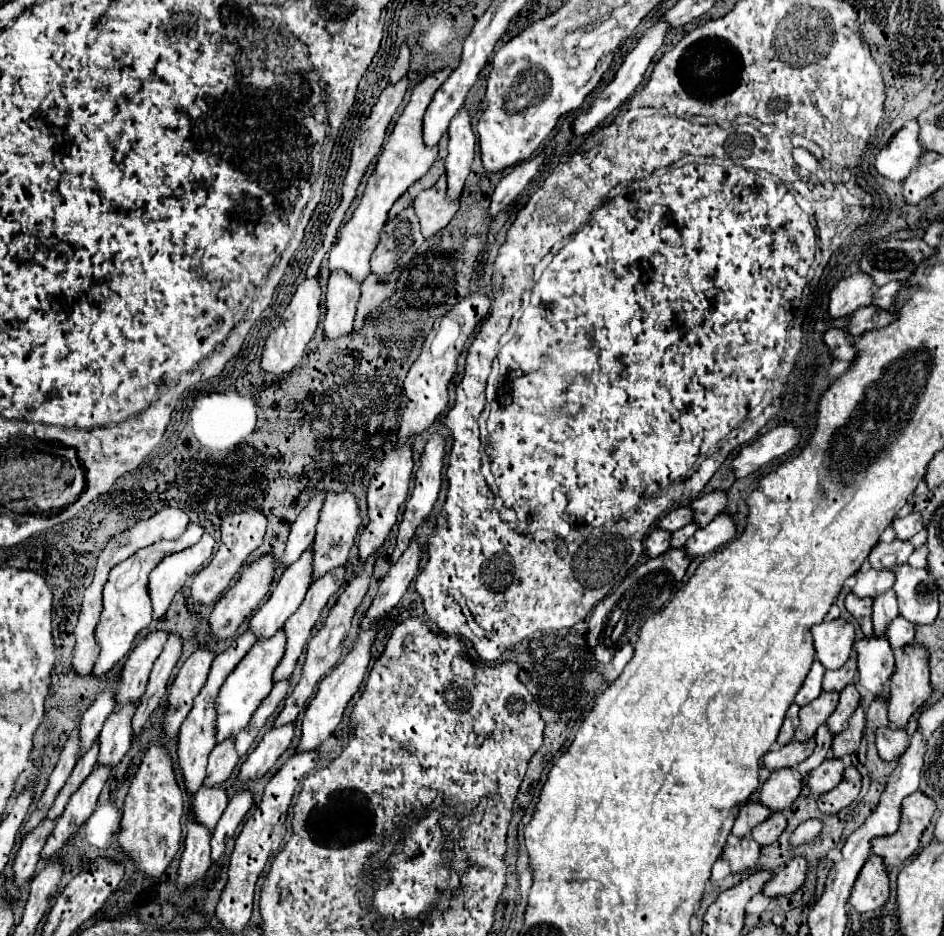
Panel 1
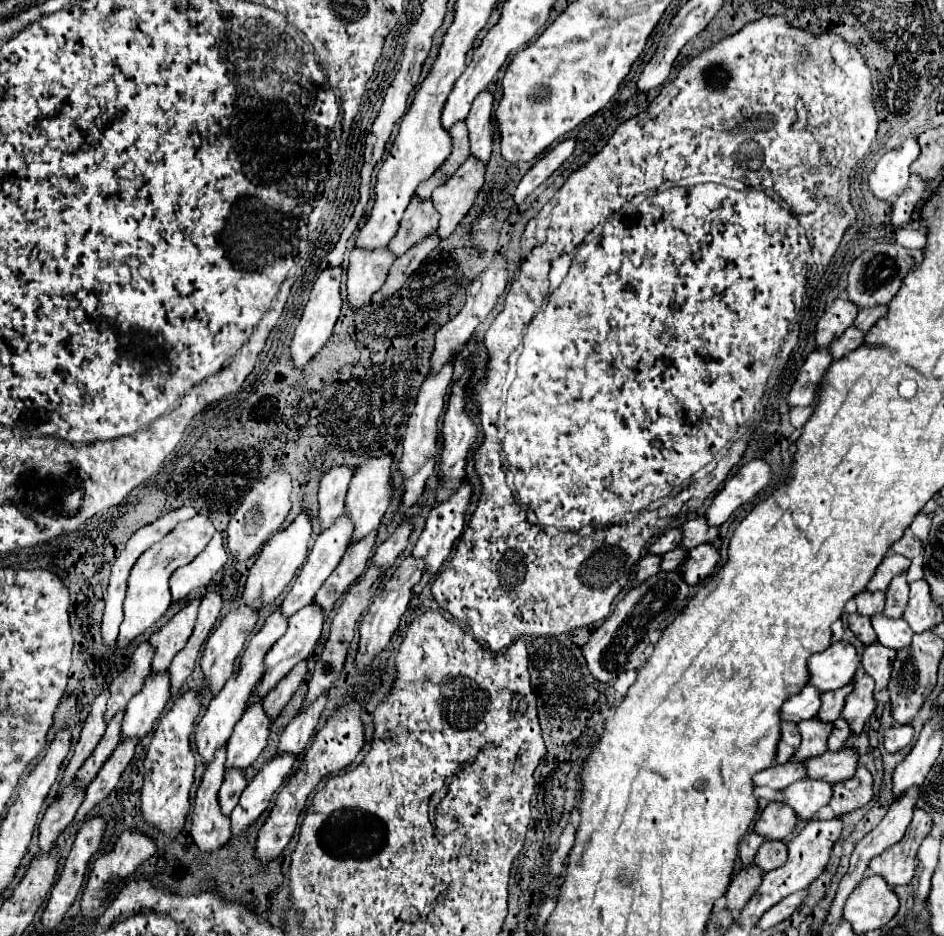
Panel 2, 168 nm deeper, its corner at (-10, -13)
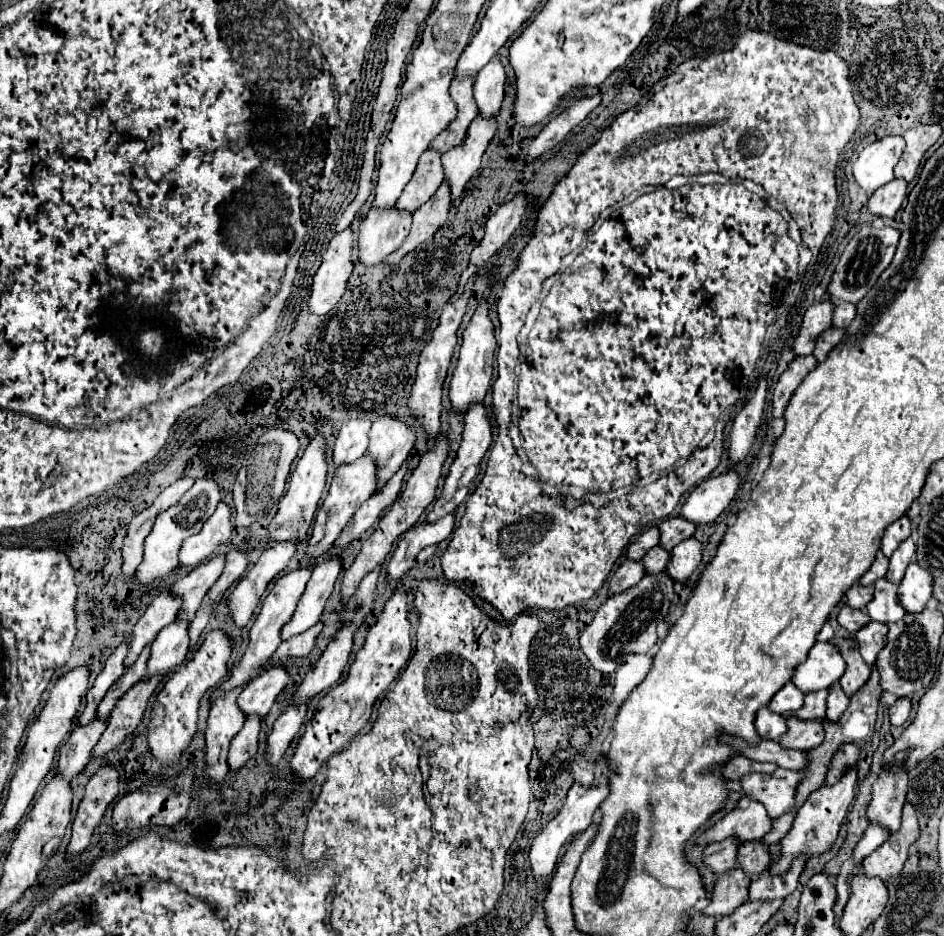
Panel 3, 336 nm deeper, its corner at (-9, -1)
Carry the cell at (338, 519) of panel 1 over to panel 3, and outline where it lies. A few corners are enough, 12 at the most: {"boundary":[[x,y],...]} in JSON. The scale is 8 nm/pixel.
{"boundary":[[391,417],[373,423],[367,455],[375,491],[401,469],[415,433]]}

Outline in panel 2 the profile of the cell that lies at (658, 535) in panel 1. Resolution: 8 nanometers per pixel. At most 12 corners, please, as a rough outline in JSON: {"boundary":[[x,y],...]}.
{"boundary":[[644,555],[636,567],[636,581],[660,571],[660,557]]}

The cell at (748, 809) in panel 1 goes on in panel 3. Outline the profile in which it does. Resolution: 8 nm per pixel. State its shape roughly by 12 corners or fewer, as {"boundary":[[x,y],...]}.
{"boundary":[[727,837],[709,845],[705,865],[717,875],[737,865],[737,839]]}

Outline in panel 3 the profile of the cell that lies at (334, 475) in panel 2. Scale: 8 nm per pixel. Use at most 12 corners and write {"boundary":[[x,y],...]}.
{"boundary":[[351,419],[333,445],[335,469],[367,451],[371,421]]}

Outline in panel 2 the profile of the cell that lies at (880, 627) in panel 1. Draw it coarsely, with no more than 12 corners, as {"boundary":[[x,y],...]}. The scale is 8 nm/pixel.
{"boundary":[[906,573],[890,581],[884,615],[902,617],[908,603]]}

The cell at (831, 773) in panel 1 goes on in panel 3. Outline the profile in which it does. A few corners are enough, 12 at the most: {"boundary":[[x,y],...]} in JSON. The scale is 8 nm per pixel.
{"boundary":[[791,769],[741,779],[769,817],[795,809],[805,773]]}

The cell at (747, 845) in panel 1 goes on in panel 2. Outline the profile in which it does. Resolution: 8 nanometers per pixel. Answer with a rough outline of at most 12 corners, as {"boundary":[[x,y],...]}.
{"boundary":[[756,865],[742,869],[726,891],[726,907],[742,911],[762,881]]}

